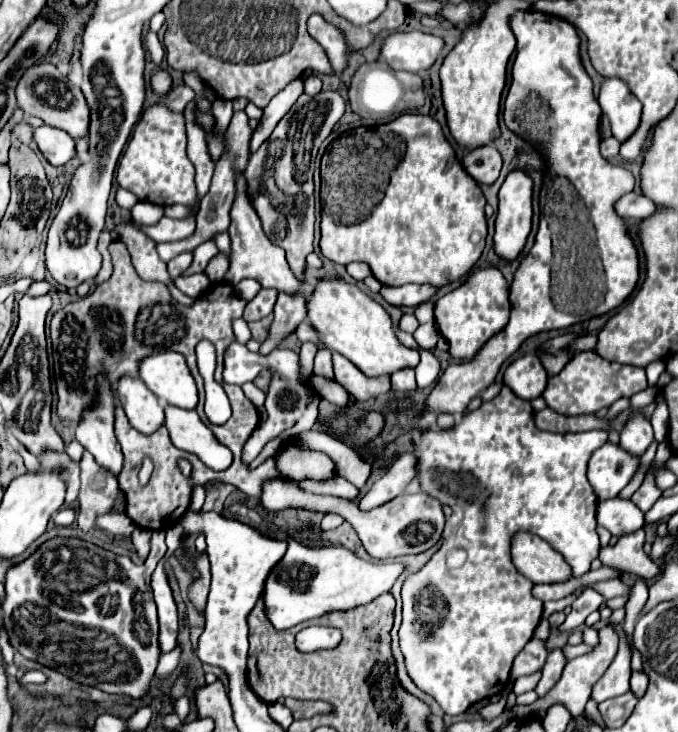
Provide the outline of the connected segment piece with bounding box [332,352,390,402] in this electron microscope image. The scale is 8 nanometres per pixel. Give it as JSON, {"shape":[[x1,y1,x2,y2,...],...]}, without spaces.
{"shape":[[332,352,332,362,334,362,334,380,346,386,348,392,354,394,358,402,366,402,390,392,390,378,384,376,368,378,350,360,346,360,336,352]]}

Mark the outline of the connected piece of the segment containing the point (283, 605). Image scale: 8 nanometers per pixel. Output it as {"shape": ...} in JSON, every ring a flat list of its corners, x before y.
{"shape":[[290,540,284,558,270,570,262,600,264,612,276,630,288,630,312,618,330,612,346,612,370,604,384,592,390,592,402,574,402,564,374,564,358,558,344,546,310,548]]}

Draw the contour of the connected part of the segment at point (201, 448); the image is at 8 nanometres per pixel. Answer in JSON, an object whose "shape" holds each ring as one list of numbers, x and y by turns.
{"shape":[[166,406,166,424,172,444,198,456,212,470,226,470,232,464,232,452,216,440,214,432,198,418,196,410]]}

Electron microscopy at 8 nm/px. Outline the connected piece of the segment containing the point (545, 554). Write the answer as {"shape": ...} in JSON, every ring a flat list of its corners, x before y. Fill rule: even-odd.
{"shape":[[518,534,512,540,512,562,520,574,524,574,534,584,554,584,568,582,572,568,552,546,534,534]]}

